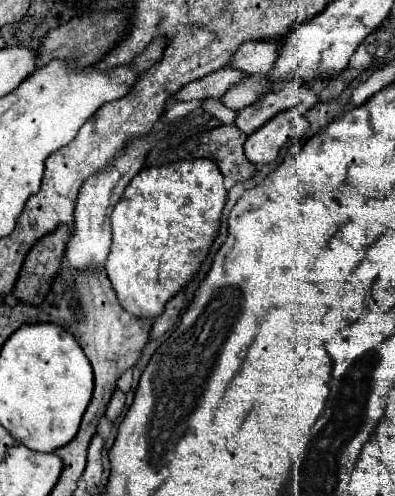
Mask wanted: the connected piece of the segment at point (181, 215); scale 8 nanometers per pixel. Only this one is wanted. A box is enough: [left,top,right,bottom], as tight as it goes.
[106,159,226,317]

